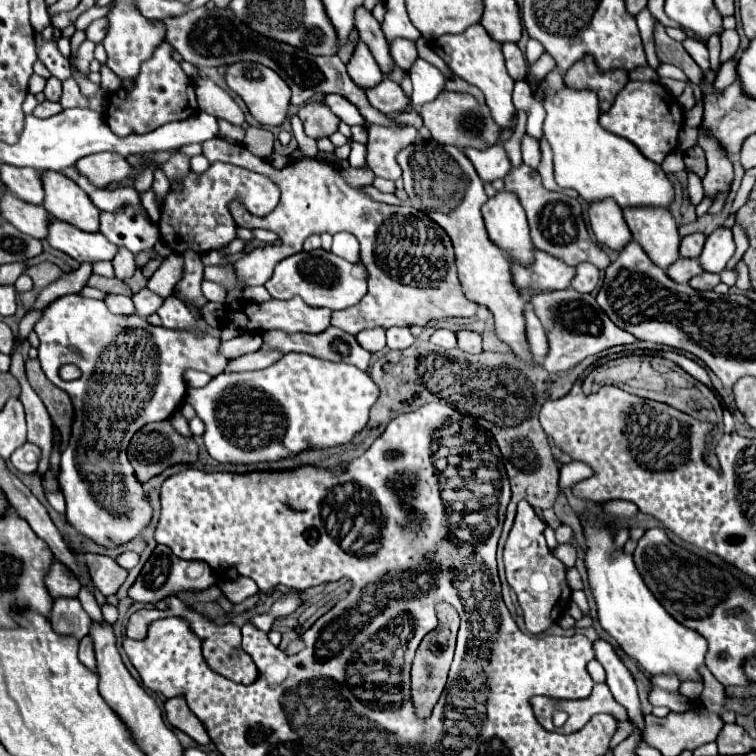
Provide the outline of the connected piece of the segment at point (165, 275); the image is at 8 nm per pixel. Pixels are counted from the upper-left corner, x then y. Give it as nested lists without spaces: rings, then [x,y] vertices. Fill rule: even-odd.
[[[170,255],[168,259],[164,259],[160,269],[148,281],[148,289],[160,293],[162,297],[168,297],[172,295],[176,283],[182,279],[182,273],[184,273],[184,259],[180,255]]]

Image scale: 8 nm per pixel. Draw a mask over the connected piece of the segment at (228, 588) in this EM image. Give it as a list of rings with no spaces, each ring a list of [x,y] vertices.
[[[229,569],[220,589],[230,603],[242,603],[246,597],[250,597],[250,595],[254,595],[258,591],[258,585],[250,577],[236,575],[235,569]]]

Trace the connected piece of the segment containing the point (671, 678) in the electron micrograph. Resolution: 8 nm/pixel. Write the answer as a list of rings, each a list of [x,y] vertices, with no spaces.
[[[674,673],[654,675],[650,681],[652,681],[654,685],[658,685],[658,687],[666,689],[666,691],[674,691],[674,689],[678,689],[678,675],[675,675]]]

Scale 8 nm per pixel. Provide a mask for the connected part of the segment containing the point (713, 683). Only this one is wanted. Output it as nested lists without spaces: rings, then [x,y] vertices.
[[[704,665],[698,669],[698,673],[700,673],[702,679],[704,679],[704,693],[702,693],[702,699],[704,699],[702,703],[704,703],[704,707],[706,707],[708,711],[718,713],[718,715],[724,719],[725,723],[736,723],[735,713],[724,709],[724,699],[726,699],[724,687],[714,679],[714,675],[712,675]]]

